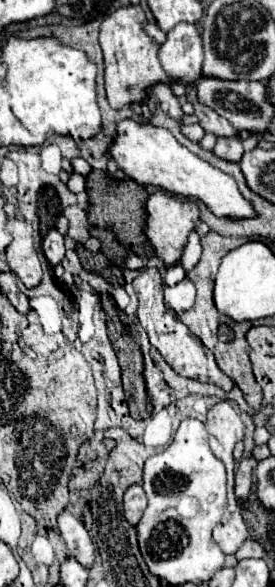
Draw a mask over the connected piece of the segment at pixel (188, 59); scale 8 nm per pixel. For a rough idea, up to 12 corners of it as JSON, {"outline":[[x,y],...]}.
{"outline":[[181,22],[159,46],[175,84],[201,78],[203,42]]}

